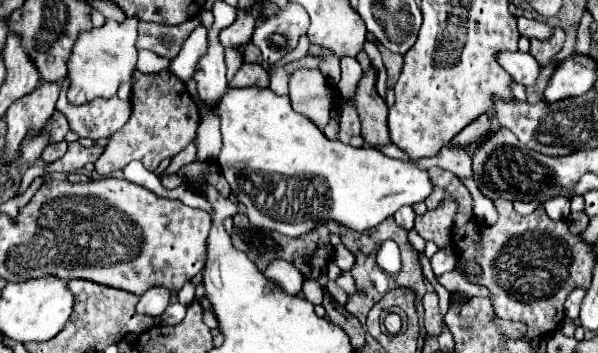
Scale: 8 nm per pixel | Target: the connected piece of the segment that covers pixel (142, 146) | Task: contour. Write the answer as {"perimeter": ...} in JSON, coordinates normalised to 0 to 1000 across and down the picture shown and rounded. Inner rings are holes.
{"perimeter":[[[224,201],[217,286],[221,326],[214,348],[184,388],[174,433],[157,462],[167,501],[181,501],[187,484],[207,479],[224,450],[237,456],[244,479],[258,484],[271,450],[284,450],[318,411],[328,382],[328,360],[334,354],[331,297],[318,275],[308,229],[284,201],[268,201],[261,212]]]}

